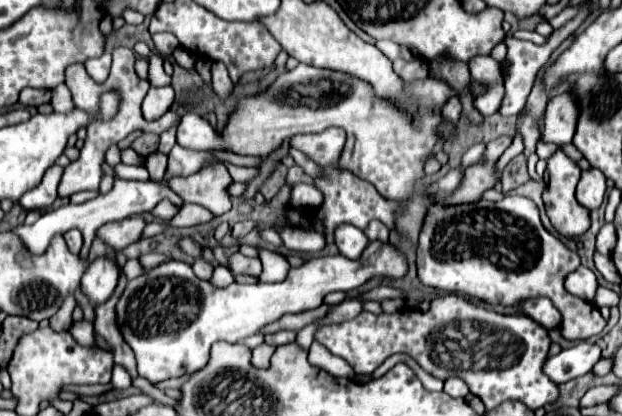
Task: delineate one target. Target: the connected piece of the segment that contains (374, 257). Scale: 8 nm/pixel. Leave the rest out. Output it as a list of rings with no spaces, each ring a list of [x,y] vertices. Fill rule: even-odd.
[[[379,240],[369,242],[357,260],[349,260],[341,254],[319,256],[303,262],[299,268],[291,268],[283,282],[233,282],[223,290],[199,280],[189,264],[169,260],[147,274],[129,280],[117,304],[117,324],[135,352],[139,376],[157,384],[161,380],[201,370],[209,360],[211,344],[219,340],[231,344],[243,342],[247,336],[257,334],[259,328],[279,320],[283,314],[319,308],[329,292],[355,290],[375,276],[397,280],[405,274],[407,258],[391,242],[383,244]]]

